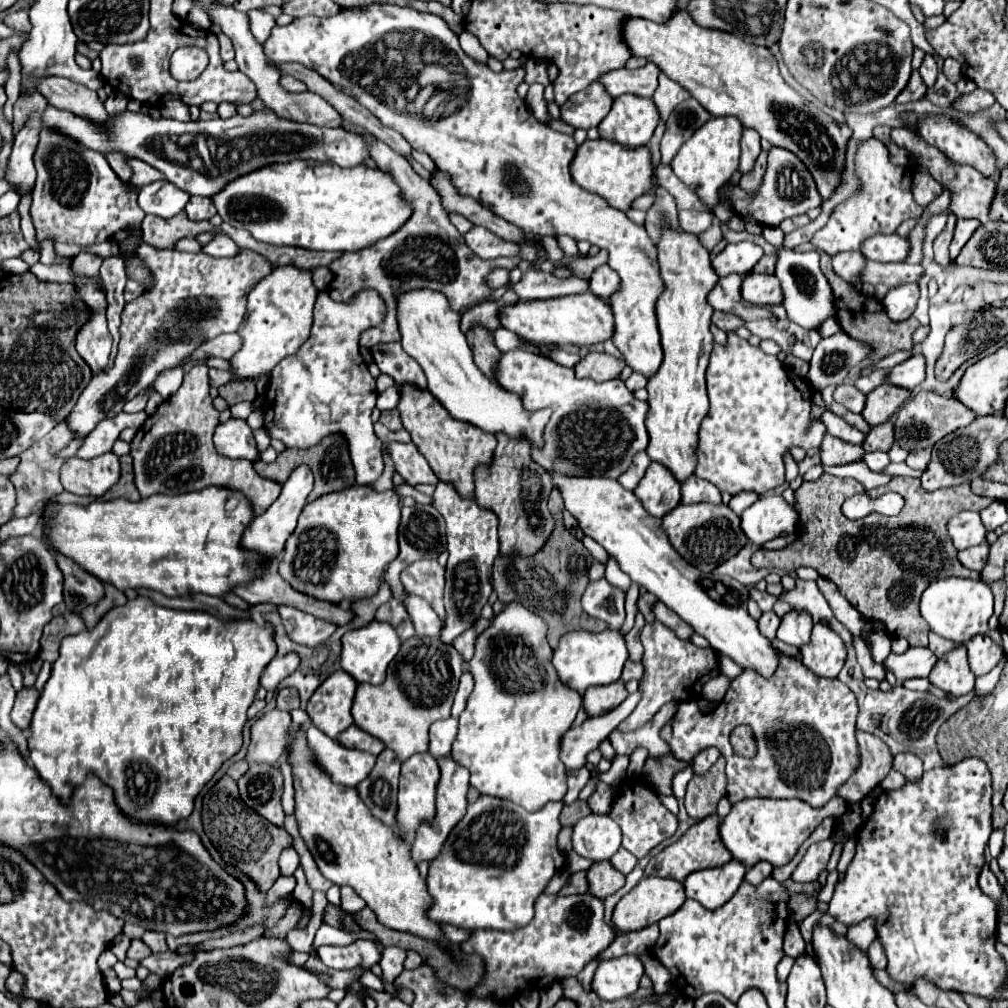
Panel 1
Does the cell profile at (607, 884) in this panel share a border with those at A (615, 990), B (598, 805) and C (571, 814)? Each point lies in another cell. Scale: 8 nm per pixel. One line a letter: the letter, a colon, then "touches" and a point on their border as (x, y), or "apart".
A: apart
B: apart
C: apart

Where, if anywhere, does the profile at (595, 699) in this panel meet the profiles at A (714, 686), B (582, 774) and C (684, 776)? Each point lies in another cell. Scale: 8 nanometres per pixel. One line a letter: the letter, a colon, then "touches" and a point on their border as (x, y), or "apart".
A: apart
B: apart
C: apart

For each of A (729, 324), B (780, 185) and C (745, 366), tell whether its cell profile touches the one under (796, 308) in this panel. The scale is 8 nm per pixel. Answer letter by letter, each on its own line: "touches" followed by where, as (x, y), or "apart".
A: apart
B: touches (771, 226)
C: apart

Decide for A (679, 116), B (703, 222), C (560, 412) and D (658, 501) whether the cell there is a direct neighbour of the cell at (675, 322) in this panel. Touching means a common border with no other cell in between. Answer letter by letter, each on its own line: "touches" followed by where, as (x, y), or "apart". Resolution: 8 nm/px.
A: apart
B: touches (688, 232)
C: touches (645, 425)
D: touches (667, 468)

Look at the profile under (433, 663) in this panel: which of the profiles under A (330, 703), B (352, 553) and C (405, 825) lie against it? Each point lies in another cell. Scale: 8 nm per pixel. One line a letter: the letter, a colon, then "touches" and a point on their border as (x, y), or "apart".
A: touches (352, 704)
B: apart
C: touches (414, 754)

